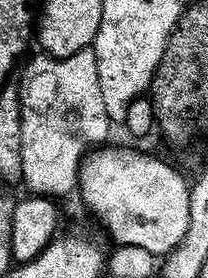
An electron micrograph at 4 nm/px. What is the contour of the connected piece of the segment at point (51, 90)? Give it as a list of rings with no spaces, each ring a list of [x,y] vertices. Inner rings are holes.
[[[93,47],[66,58],[36,54],[18,82],[22,180],[31,193],[60,199],[77,191],[78,172],[86,151],[107,141],[112,121],[101,93]]]

